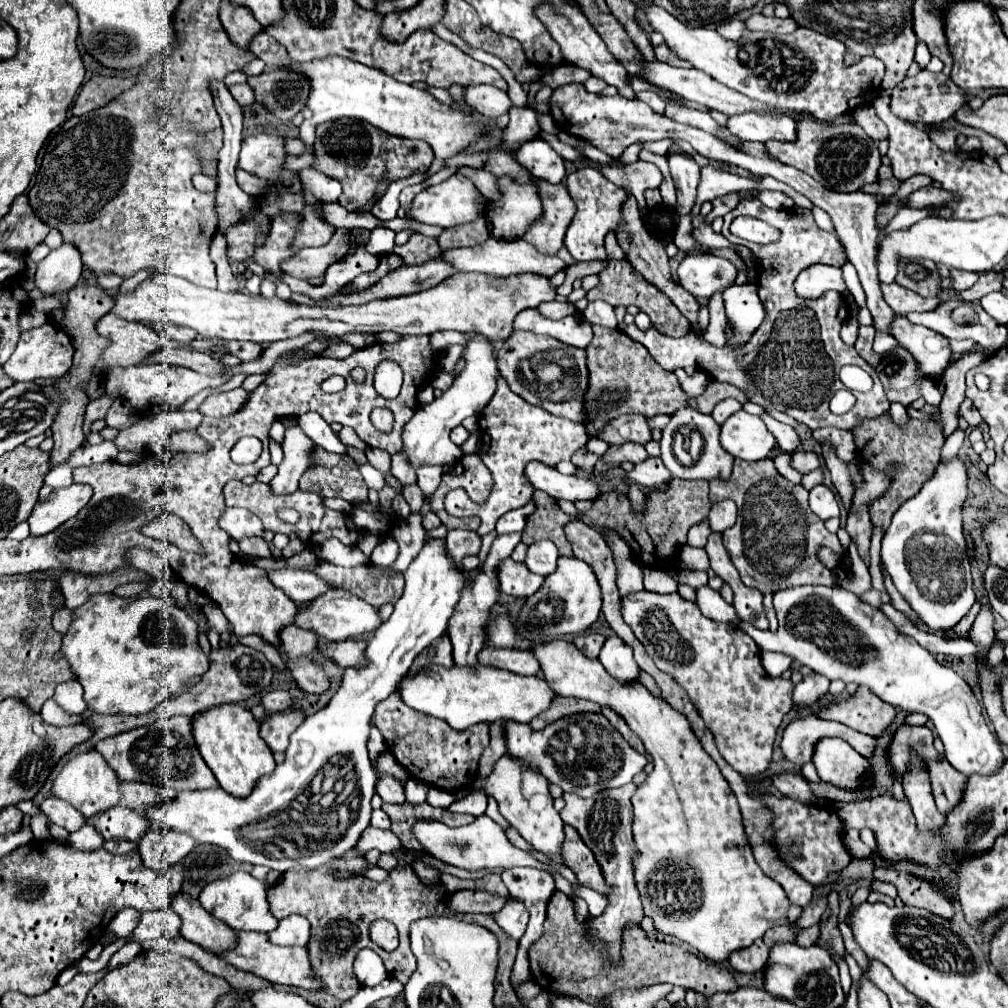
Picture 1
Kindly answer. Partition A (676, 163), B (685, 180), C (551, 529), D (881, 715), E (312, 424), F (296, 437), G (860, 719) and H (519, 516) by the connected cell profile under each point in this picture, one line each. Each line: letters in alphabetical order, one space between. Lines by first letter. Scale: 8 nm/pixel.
A B
C
D G
E
F
H

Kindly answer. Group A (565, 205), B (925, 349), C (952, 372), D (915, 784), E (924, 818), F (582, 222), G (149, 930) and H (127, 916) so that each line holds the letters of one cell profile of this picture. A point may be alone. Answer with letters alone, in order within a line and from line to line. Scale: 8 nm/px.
A
B
C
D E
F
G
H

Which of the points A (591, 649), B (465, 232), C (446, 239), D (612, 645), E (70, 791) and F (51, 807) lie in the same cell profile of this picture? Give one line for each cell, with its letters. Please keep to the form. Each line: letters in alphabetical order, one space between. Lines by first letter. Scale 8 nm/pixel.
A
B C
D
E
F

